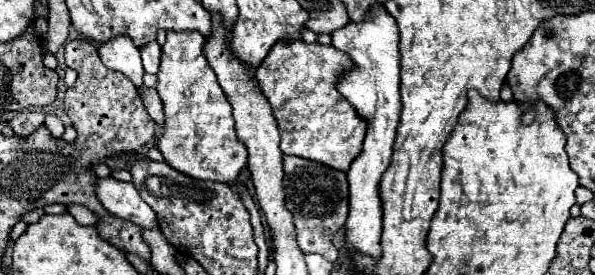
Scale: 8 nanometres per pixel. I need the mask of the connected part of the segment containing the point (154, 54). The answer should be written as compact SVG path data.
M152 41L140 48L142 64L146 73L156 75L159 70L161 46L157 41Z

